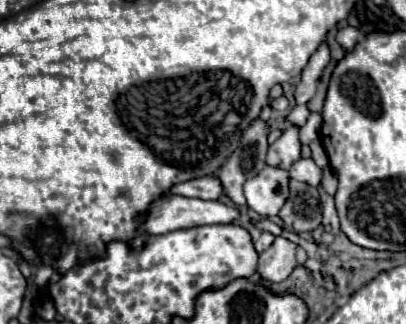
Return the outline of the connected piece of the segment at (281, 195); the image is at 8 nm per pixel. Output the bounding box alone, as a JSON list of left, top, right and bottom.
[245,167,289,217]

